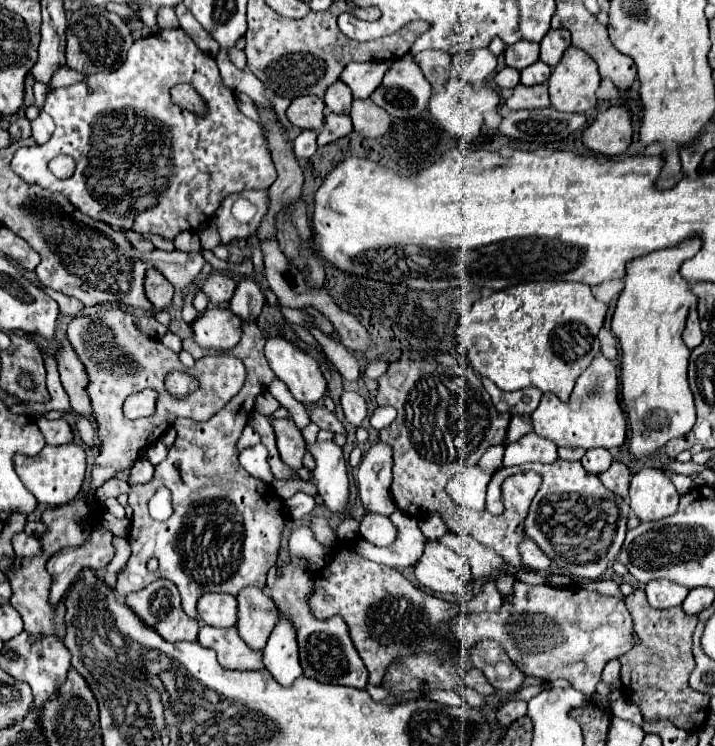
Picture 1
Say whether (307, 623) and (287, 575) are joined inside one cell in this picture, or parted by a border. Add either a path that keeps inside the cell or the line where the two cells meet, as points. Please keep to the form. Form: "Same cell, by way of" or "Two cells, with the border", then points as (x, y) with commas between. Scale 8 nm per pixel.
Same cell, by way of (291, 599)

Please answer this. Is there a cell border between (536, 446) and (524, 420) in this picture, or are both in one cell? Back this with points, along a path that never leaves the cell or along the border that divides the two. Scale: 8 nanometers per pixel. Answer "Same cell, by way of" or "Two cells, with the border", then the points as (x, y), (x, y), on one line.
Two cells, with the border (505, 448), (508, 445), (511, 445), (512, 443), (518, 441), (520, 437), (523, 437), (524, 435), (533, 432)

